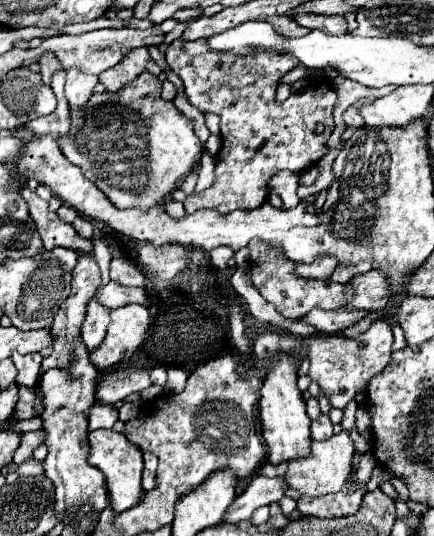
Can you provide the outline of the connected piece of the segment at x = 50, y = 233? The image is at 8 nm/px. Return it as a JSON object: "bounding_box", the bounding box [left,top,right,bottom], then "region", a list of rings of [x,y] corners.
{"bounding_box":[20,185,92,253],"region":[[[24,185],[20,193],[28,203],[30,217],[36,223],[46,249],[70,247],[76,251],[90,251],[92,253],[92,241],[80,237],[70,223],[64,223],[56,213],[48,211],[48,201],[40,199],[28,185]]]}

